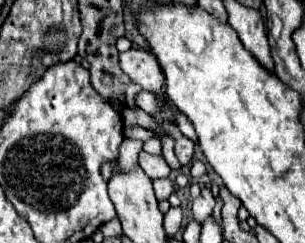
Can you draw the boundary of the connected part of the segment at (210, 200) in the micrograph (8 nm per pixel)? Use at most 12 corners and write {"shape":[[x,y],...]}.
{"shape":[[209,188],[193,200],[193,216],[197,222],[207,220],[215,208]]}

